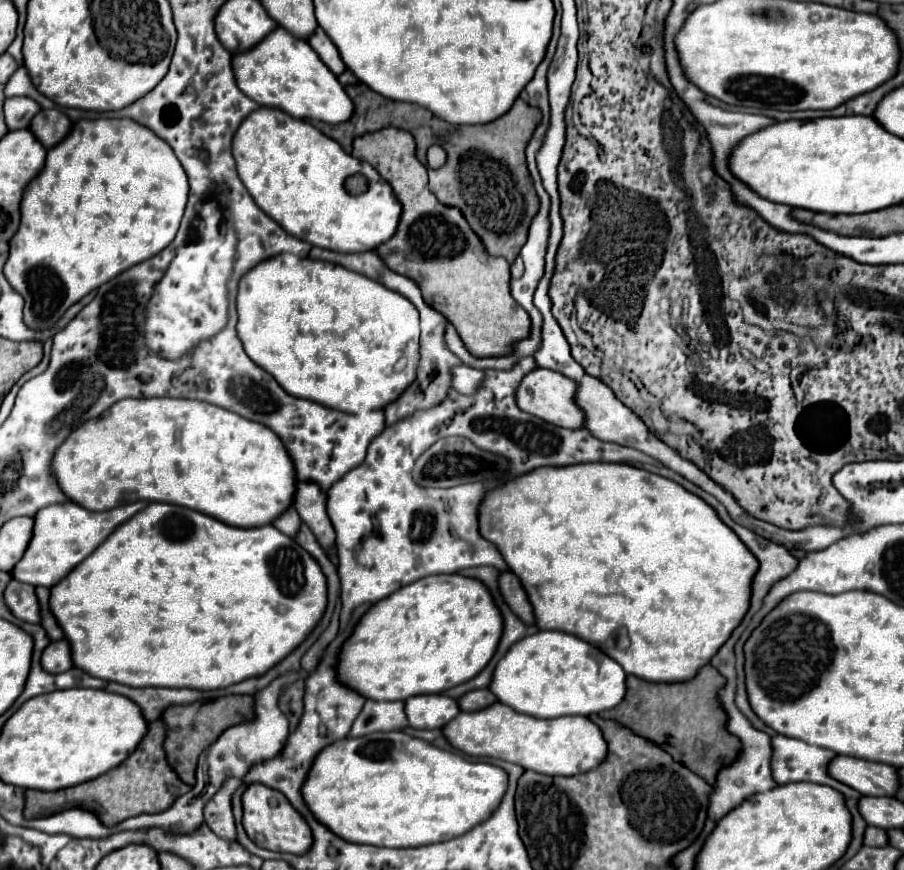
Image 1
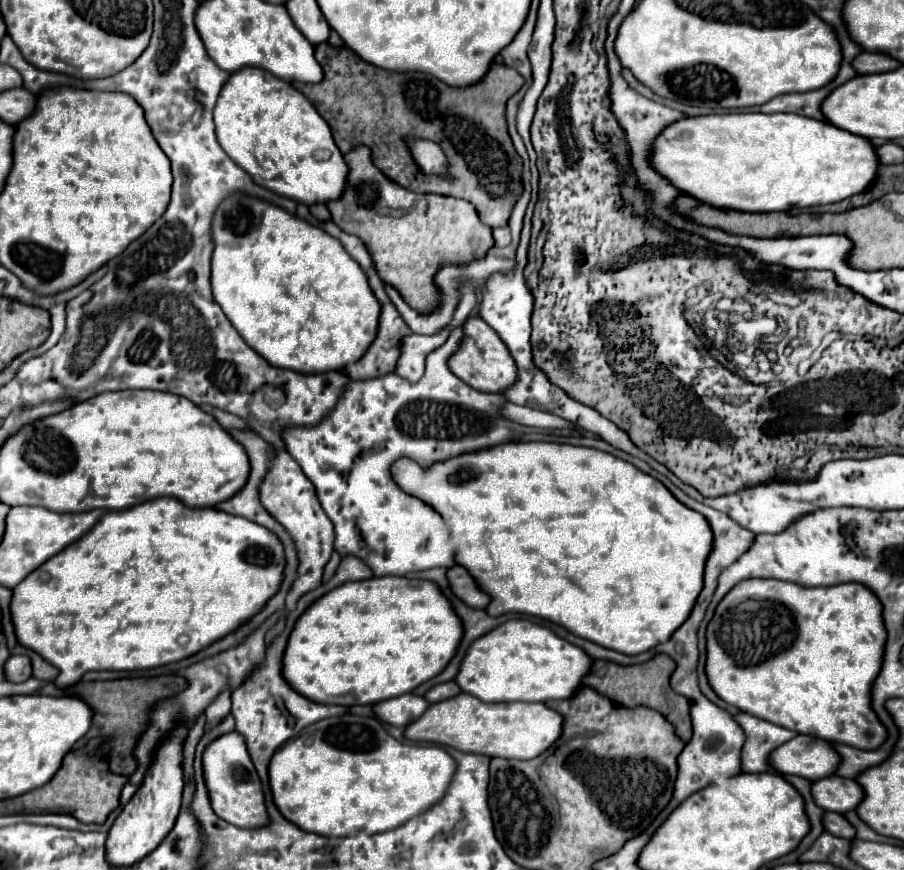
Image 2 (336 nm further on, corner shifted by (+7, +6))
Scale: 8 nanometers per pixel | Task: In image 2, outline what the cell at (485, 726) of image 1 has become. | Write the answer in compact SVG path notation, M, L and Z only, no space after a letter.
M469 693L429 705L427 713L413 721L405 737L455 747L463 753L479 753L503 759L535 759L547 751L563 731L563 717L543 703L481 703Z

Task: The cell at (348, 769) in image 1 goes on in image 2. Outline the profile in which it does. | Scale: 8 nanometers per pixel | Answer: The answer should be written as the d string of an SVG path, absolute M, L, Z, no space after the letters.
M347 713L343 717L329 717L329 719L317 721L315 725L309 725L307 729L303 729L303 733L299 733L297 737L293 737L285 745L281 745L275 751L275 757L271 759L271 765L269 765L269 785L271 785L273 801L279 807L279 811L289 821L293 821L295 825L299 825L303 831L317 833L317 835L323 835L323 837L349 837L349 835L357 835L359 831L371 831L371 833L391 831L391 829L397 829L397 827L405 825L409 819L415 819L417 815L425 813L427 809L431 809L433 805L437 805L445 797L455 771L457 771L455 759L449 753L445 753L441 747L437 747L437 745L407 745L407 743L399 743L395 737L391 737L383 729L383 725L377 719L357 717L357 715Z

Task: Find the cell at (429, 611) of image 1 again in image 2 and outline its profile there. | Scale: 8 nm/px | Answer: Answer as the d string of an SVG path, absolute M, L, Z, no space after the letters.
M373 577L373 579L365 579L365 581L355 581L355 583L345 583L333 591L329 591L327 595L323 595L321 599L317 599L295 623L295 629L289 637L287 643L287 653L285 653L285 661L283 661L283 673L287 673L287 681L291 681L291 685L295 685L295 689L299 689L299 693L303 693L303 697L311 697L311 701L327 701L333 705L345 705L345 707L353 707L353 705L375 705L379 701L391 699L391 697L399 697L405 695L409 691L413 691L415 687L419 687L421 683L433 679L435 675L439 675L449 661L455 657L457 647L463 639L463 623L457 617L451 601L441 593L441 589L437 587L437 583L433 581L425 581L419 579L407 579L407 577Z

